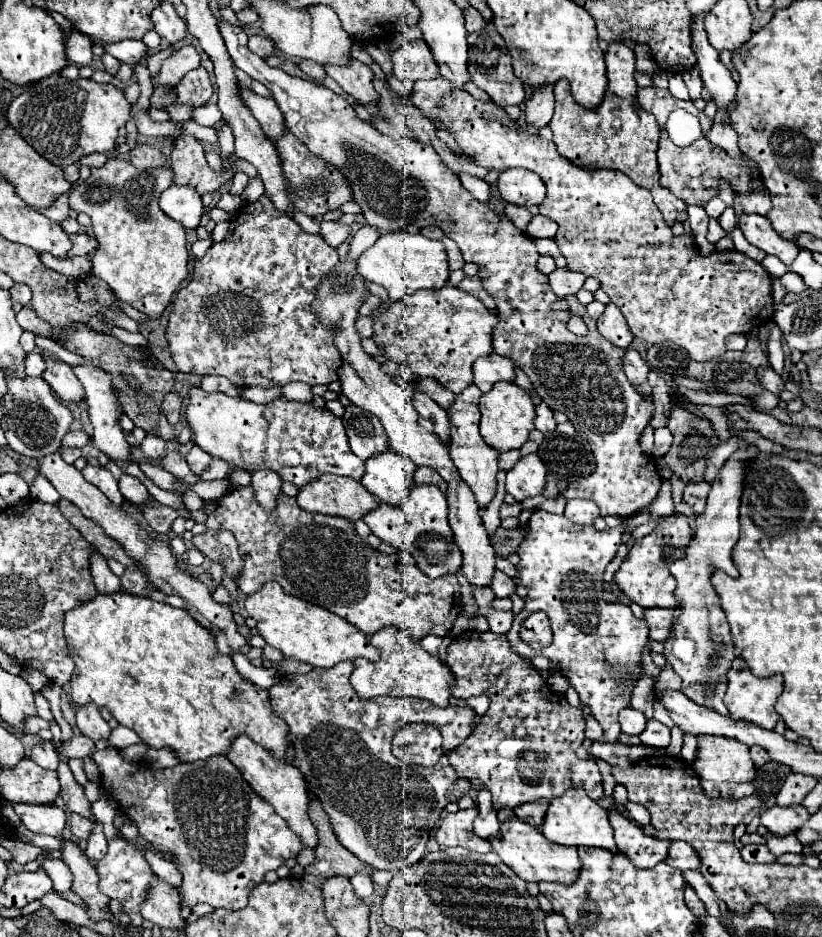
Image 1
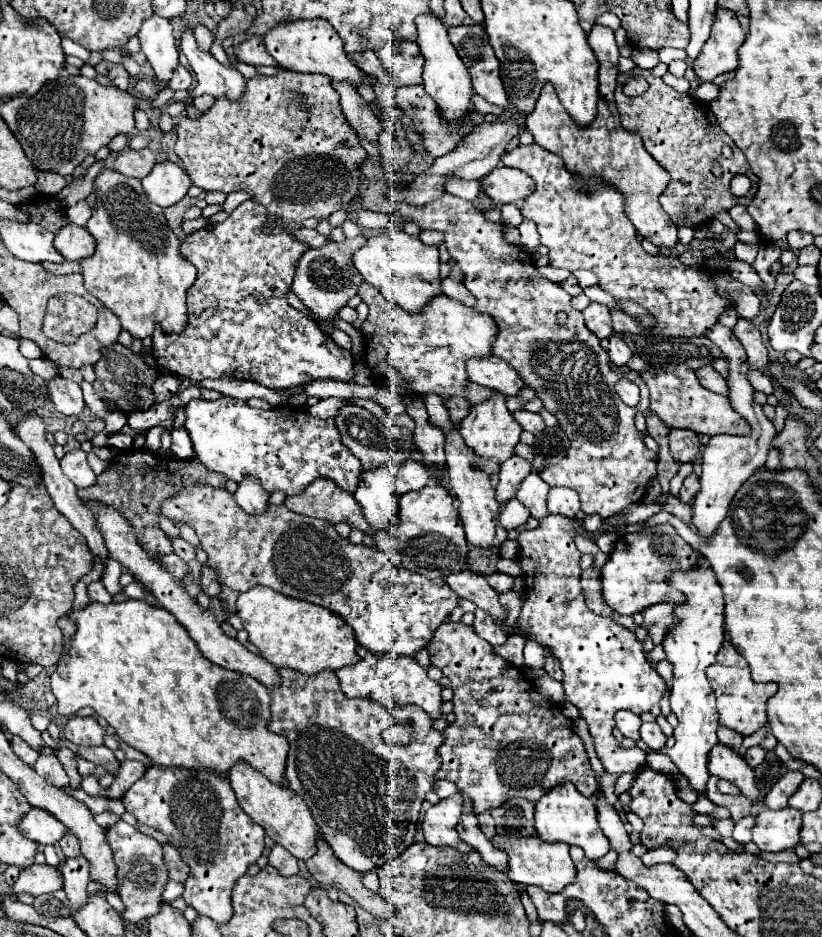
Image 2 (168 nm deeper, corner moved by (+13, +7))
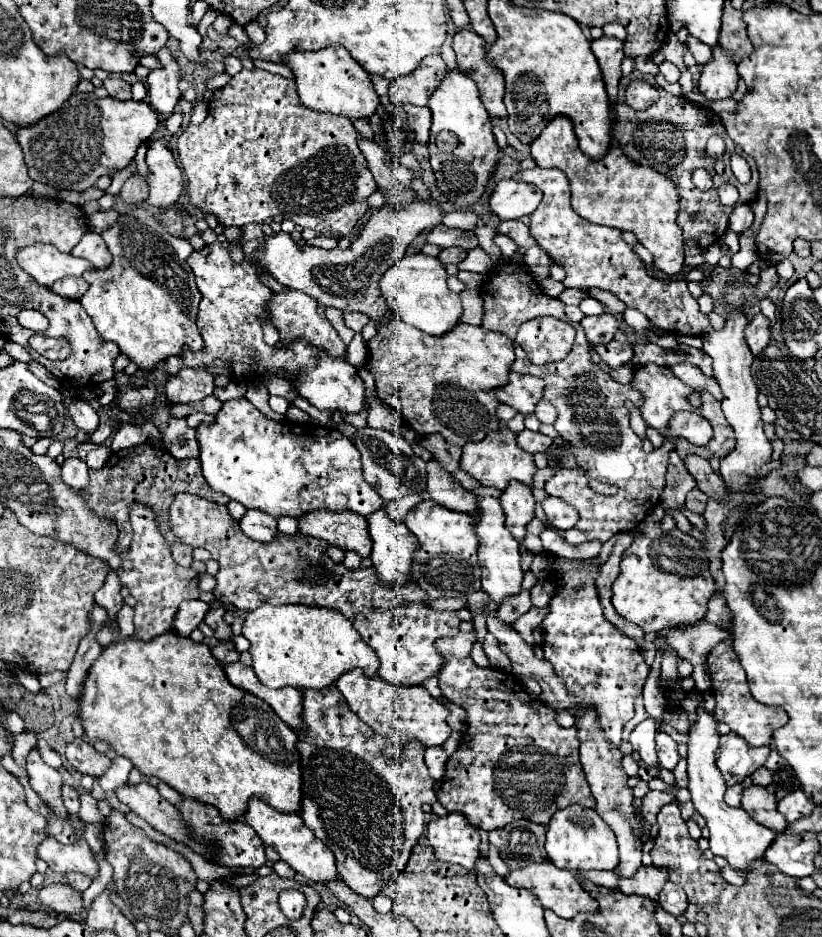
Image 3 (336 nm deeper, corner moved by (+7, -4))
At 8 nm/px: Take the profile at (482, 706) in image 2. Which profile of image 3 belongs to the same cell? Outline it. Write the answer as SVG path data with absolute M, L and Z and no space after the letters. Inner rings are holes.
M458 632L456 636L438 640L436 648L442 652L446 660L446 668L438 674L438 684L442 696L458 706L462 706L468 714L468 730L462 734L458 750L448 758L446 772L440 782L438 802L448 812L462 814L474 828L480 830L498 830L514 820L530 820L546 826L556 810L562 810L570 804L582 804L594 808L594 798L590 794L590 786L584 778L584 770L580 766L578 754L578 736L576 728L560 728L556 724L556 710L542 704L538 698L532 698L520 680L512 674L492 668L480 668L472 662L470 650L474 644L474 634Z

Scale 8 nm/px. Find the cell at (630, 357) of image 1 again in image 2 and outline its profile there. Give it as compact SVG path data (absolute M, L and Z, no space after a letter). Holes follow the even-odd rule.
M612 335L612 337L608 337L608 339L602 339L600 343L602 343L602 347L606 349L606 353L610 355L612 363L618 365L618 367L626 365L626 363L630 361L630 357L634 355L634 353L630 351L630 347L628 347L628 345L622 341L622 337L618 337L618 335Z

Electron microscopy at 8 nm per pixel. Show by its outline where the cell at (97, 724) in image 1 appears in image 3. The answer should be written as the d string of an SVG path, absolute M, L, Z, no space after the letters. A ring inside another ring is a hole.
M76 738L66 746L66 758L72 766L72 770L80 774L88 774L94 778L104 776L104 772L110 768L110 758L100 754L90 742Z

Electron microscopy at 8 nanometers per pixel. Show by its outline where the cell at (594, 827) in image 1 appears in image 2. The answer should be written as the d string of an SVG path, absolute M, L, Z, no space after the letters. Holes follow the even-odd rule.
M572 783L556 785L542 795L542 799L536 803L534 823L536 823L536 833L542 841L548 843L562 841L568 845L578 845L584 849L588 859L600 859L610 851L610 841L608 837L604 837L596 821L596 799L584 797Z

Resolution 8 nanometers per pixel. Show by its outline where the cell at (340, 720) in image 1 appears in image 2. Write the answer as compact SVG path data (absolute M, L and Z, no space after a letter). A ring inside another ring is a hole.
M282 667L278 669L278 675L282 681L270 689L272 715L268 729L272 733L284 735L290 743L284 773L288 787L306 801L316 819L316 825L340 861L360 873L380 869L414 843L420 805L424 795L434 789L436 773L440 769L438 747L444 743L444 733L434 729L434 719L416 705L386 709L372 699L348 699L342 693L338 677L332 669L324 669L316 675L306 675ZM396 719L414 723L414 739L410 747L392 747L382 739L382 733L392 723L396 723Z

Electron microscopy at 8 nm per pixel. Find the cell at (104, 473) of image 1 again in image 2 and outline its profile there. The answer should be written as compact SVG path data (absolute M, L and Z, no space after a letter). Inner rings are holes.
M76 449L72 453L66 453L64 459L60 459L62 471L64 475L78 487L78 489L86 489L90 485L94 485L96 481L96 473L92 471L92 467L86 461L86 453L82 449Z

